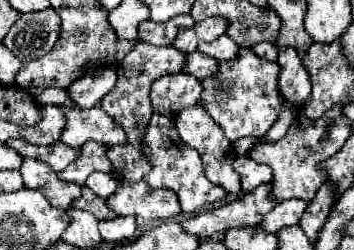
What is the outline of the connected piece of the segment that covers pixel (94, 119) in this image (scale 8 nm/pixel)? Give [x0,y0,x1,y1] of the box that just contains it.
[62,106,126,148]

